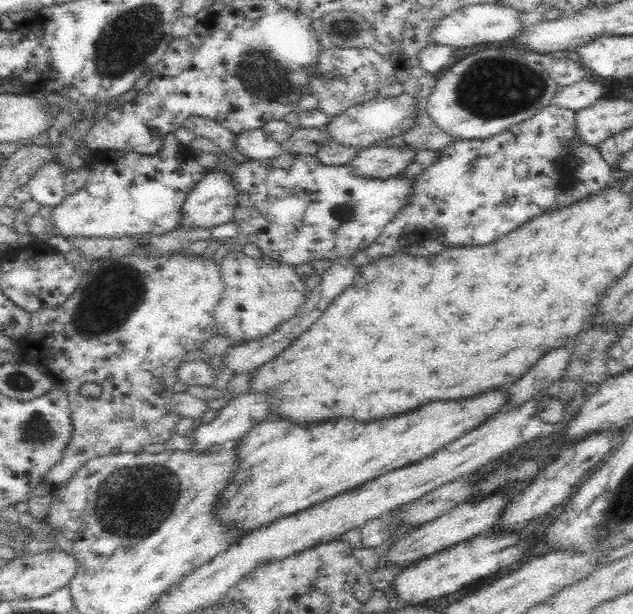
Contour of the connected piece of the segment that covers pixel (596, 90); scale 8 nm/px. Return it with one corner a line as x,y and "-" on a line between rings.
590,77
577,81
569,86
564,86
564,89
558,91
552,104
564,106
572,111
581,110
600,98
608,95
608,91
604,91
604,85
600,81
590,81

